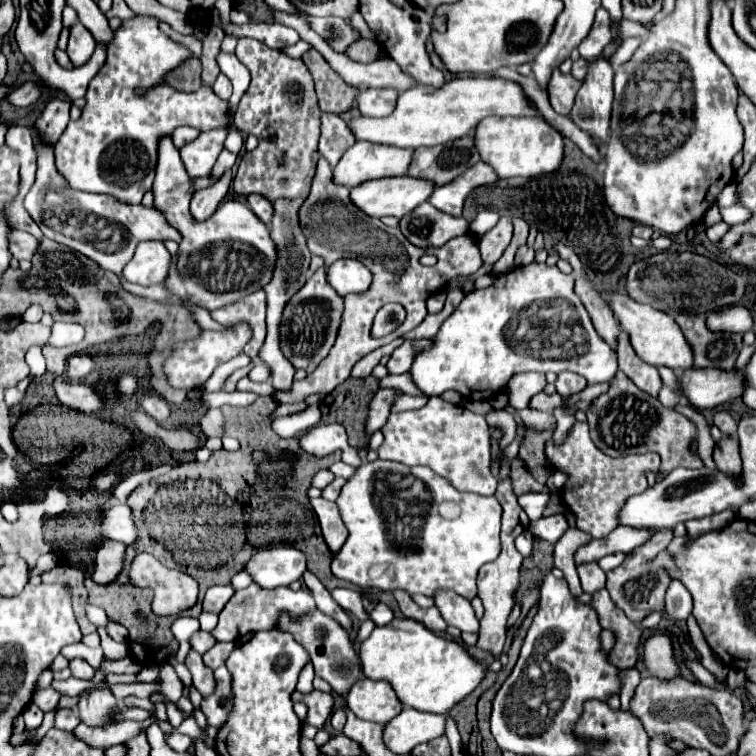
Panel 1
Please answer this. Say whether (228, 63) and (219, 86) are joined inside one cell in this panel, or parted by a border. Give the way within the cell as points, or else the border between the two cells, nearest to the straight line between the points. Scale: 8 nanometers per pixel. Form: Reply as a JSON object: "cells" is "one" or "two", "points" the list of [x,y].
{"cells":"two","points":[[221,73],[223,73],[223,75],[228,76],[228,79],[232,82],[233,86],[232,96],[227,101]]}

